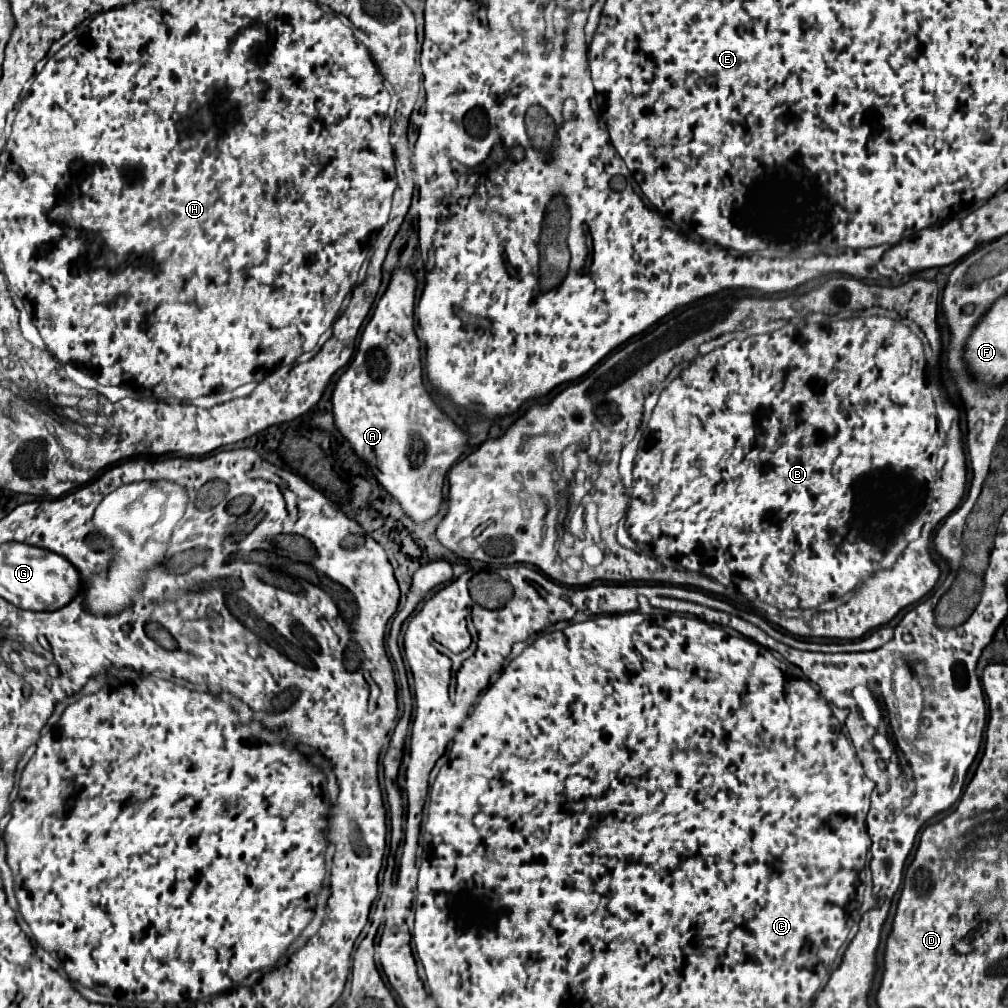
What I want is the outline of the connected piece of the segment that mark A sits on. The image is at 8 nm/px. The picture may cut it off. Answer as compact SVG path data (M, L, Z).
M396 270L388 290L380 298L370 322L366 324L360 336L360 344L352 362L334 386L332 404L336 428L352 444L354 452L368 462L378 482L400 502L404 512L414 522L424 522L438 512L442 504L440 490L444 486L446 472L460 458L468 436L462 428L454 426L454 422L446 418L446 414L442 414L442 410L432 400L430 392L422 386L420 342L414 334L414 290L414 272Z

